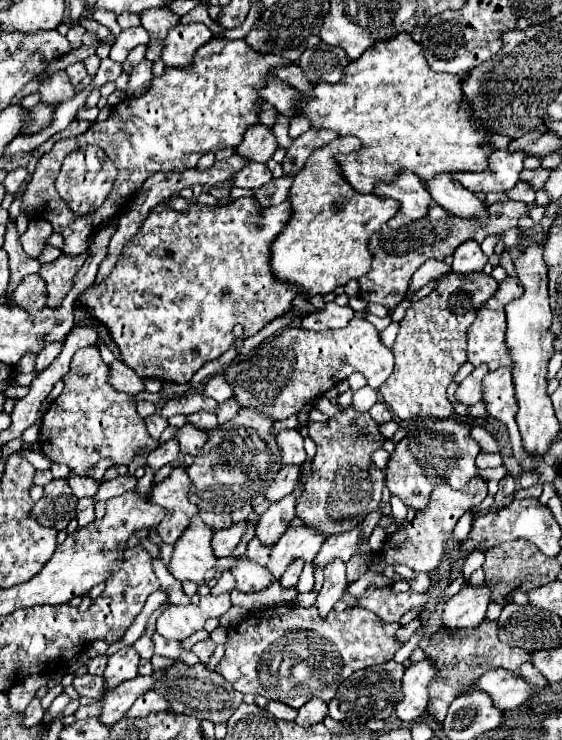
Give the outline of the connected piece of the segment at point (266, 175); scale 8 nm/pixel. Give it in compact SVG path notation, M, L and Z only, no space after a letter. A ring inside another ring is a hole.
M245 164L239 172L233 174L233 186L257 190L271 180L271 172L265 164Z

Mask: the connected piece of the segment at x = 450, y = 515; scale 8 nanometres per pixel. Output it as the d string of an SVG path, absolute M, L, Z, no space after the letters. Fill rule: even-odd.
M475 478L471 480L463 490L453 490L447 488L447 484L435 488L435 492L431 494L431 504L427 506L427 512L421 512L419 516L415 516L407 528L397 530L395 534L391 534L383 546L383 550L379 552L381 558L393 566L393 564L405 564L415 572L431 572L437 568L437 564L443 560L445 556L445 548L447 542L453 534L453 528L457 524L457 520L471 510L473 506L479 506L483 502L483 498L487 496L487 482L483 478Z

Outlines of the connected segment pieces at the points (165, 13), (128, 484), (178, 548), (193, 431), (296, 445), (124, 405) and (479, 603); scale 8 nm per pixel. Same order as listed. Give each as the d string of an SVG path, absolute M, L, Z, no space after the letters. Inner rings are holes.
M155 8L155 10L143 10L139 14L141 18L141 26L147 28L151 40L149 40L149 48L145 58L155 62L161 58L161 50L163 50L163 38L167 36L169 28L179 24L179 16L173 14L169 8Z
M119 476L115 480L107 480L107 482L101 482L97 494L93 496L95 502L107 502L115 496L121 496L125 494L127 490L133 490L137 484L137 478L135 476Z
M193 516L181 538L173 544L167 570L181 582L191 580L201 584L205 572L217 562L211 552L211 536L213 532L199 520L199 516Z
M185 424L181 426L175 436L173 436L177 442L179 442L179 448L183 454L189 454L189 456L195 456L201 452L203 444L207 442L207 434L201 432L199 428L191 426L191 424Z
M283 430L277 434L277 446L281 450L281 464L283 466L301 466L307 458L303 448L303 438L297 430Z
M95 346L75 352L63 384L61 396L43 416L39 434L39 448L51 462L65 464L73 474L85 476L101 458L109 458L115 466L129 466L141 452L159 446L159 440L149 436L143 418L135 412L133 396L107 386L107 364Z
M465 586L461 592L457 592L453 598L445 602L443 608L443 628L449 630L461 630L461 628L477 628L487 612L489 606L489 588L479 586L471 588Z

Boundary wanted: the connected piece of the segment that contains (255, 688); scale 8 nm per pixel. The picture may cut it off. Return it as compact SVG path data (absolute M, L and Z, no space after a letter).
M285 604L285 606L267 608L267 610L257 610L257 612L249 612L249 614L251 614L251 616L247 616L247 618L245 618L243 622L239 622L237 626L227 628L229 638L227 638L227 644L225 644L225 656L223 656L221 662L217 664L215 672L221 674L221 676L223 676L237 692L241 692L241 694L259 694L259 696L265 696L265 698L269 698L269 700L279 700L279 702L283 702L283 704L289 704L289 706L293 706L293 708L301 708L301 706L303 706L307 700L311 700L311 698L323 698L325 702L329 702L329 700L335 696L339 684L341 684L345 678L349 678L349 676L351 676L353 672L357 672L357 670L363 670L363 668L369 668L369 666L377 666L377 664L383 664L383 662L391 660L393 654L395 654L395 650L401 646L401 644L395 640L395 632L397 632L399 624L387 624L387 622L379 620L373 612L363 610L363 608L347 608L345 612L331 612L331 616L327 616L327 620L319 620L319 616L317 616L317 612L315 612L315 606L311 606L311 608L301 608L301 606L297 606L297 604Z

